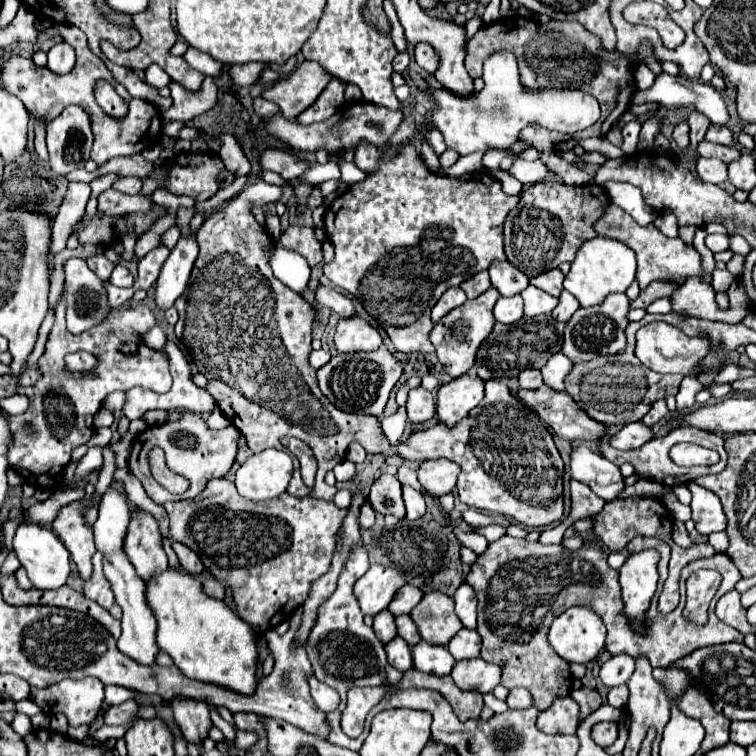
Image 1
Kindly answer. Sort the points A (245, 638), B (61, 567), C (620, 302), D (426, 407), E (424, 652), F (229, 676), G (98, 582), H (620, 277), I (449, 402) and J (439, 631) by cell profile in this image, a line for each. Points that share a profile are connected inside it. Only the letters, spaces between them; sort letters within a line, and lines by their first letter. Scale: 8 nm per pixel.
A F
B
C
D
E
G
H
I
J

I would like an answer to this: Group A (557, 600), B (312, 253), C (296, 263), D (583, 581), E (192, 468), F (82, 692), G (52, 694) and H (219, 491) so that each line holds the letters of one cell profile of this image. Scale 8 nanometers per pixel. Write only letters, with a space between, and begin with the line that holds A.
A D
B
C
E
F G
H

